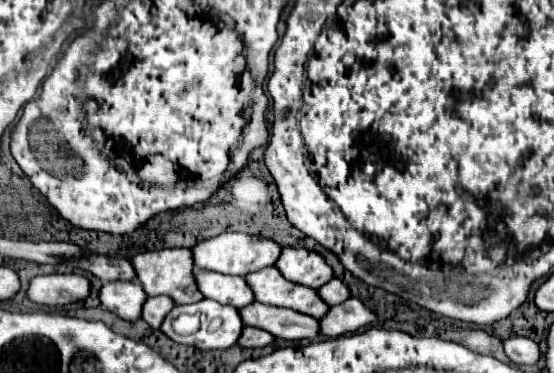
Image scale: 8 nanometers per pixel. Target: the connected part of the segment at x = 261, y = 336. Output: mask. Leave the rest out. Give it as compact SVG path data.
M247 326L239 338L239 344L245 348L263 348L263 346L269 346L273 340L275 340L273 334L253 328L253 326Z

